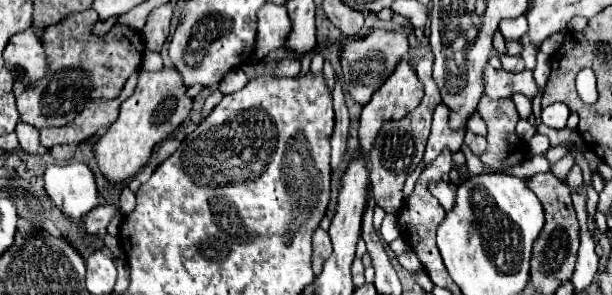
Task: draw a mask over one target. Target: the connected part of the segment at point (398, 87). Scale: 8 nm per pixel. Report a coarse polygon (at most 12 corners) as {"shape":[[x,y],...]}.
{"shape":[[398,62],[360,116],[360,150],[368,156],[384,120],[420,104],[414,68]]}

